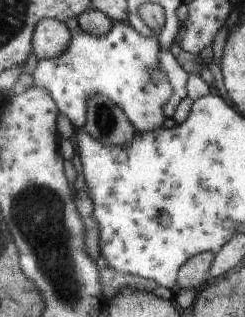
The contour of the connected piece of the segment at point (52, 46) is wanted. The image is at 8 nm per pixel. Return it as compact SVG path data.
M42 19L33 34L33 52L39 59L55 59L64 54L73 36L65 23L56 19Z

